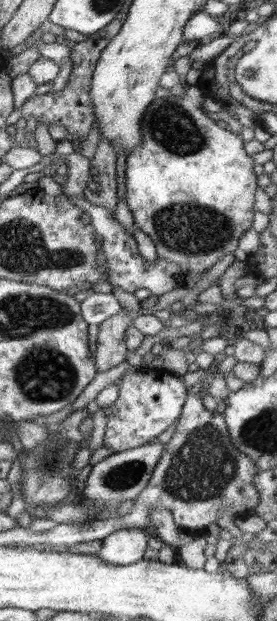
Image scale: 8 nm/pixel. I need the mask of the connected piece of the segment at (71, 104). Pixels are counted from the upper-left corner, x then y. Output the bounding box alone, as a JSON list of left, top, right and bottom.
[17,34,110,139]

